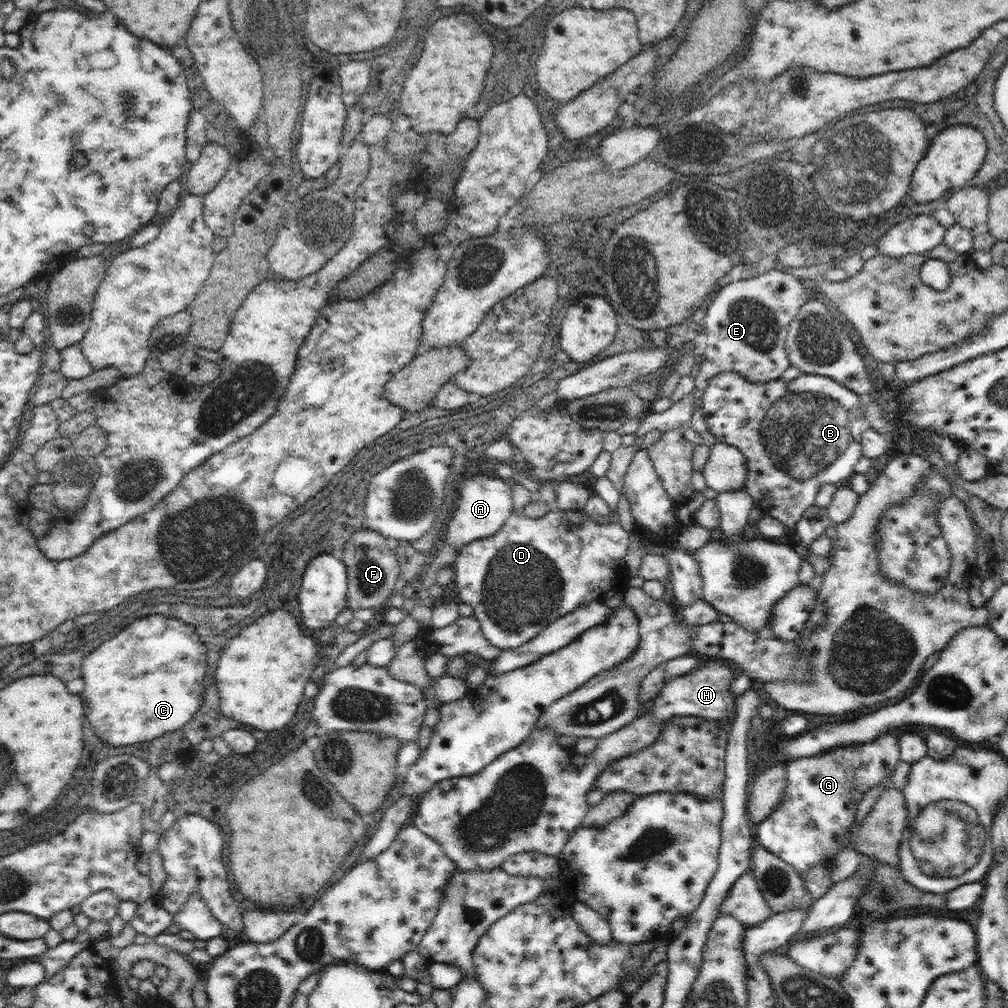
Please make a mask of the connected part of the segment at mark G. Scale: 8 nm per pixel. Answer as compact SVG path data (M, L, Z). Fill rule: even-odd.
M883 733L876 740L862 743L861 746L842 746L818 756L800 757L786 762L788 784L784 792L784 802L771 816L756 825L757 844L792 865L802 878L812 865L834 860L836 854L846 845L846 835L855 823L857 807L864 793L877 786L884 777L892 776L896 764L901 760L898 740L897 736Z

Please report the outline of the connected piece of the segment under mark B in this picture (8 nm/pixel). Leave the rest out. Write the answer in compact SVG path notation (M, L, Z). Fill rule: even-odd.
M732 370L722 371L708 379L702 395L702 414L717 442L740 449L748 470L745 492L764 516L782 522L792 544L796 542L796 522L809 506L814 505L822 486L847 485L855 475L854 466L862 458L862 434L870 428L856 392L828 376L812 373L801 373L788 383L780 377L764 383L752 383Z

